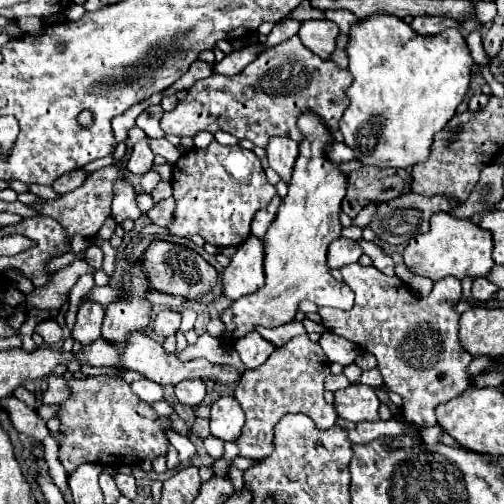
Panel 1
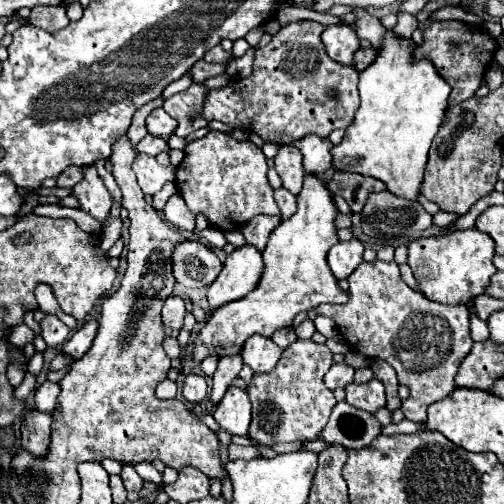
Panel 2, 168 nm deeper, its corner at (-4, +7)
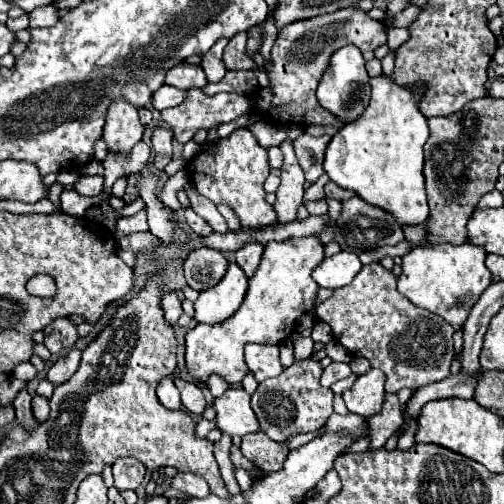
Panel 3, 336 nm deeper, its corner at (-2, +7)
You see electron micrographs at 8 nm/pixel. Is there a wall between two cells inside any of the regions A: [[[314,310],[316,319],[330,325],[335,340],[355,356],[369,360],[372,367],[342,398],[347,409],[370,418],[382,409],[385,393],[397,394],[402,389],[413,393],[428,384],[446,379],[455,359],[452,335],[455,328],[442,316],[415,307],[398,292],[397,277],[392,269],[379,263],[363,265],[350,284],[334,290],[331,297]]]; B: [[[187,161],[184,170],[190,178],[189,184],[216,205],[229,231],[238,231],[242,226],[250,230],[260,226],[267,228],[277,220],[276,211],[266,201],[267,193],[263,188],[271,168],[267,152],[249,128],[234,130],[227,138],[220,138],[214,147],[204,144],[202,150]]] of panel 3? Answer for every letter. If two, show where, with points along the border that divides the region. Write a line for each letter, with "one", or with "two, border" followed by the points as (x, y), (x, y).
A: two, border (372, 367), (377, 367), (384, 374), (385, 392)
B: two, border (216, 205), (218, 203), (225, 203), (235, 213), (242, 225)

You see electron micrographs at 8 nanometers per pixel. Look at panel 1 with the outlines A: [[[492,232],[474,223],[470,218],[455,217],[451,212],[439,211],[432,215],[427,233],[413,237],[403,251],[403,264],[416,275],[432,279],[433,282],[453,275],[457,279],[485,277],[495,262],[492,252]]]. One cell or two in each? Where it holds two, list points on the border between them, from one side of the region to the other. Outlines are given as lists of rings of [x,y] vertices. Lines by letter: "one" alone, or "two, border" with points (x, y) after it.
A: one

